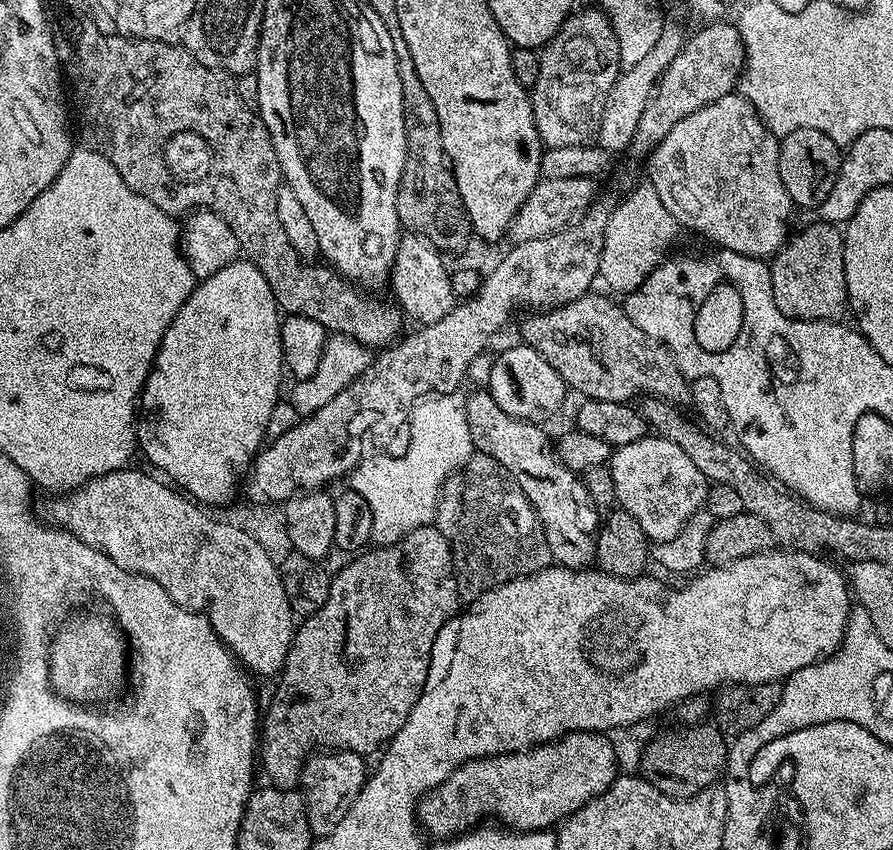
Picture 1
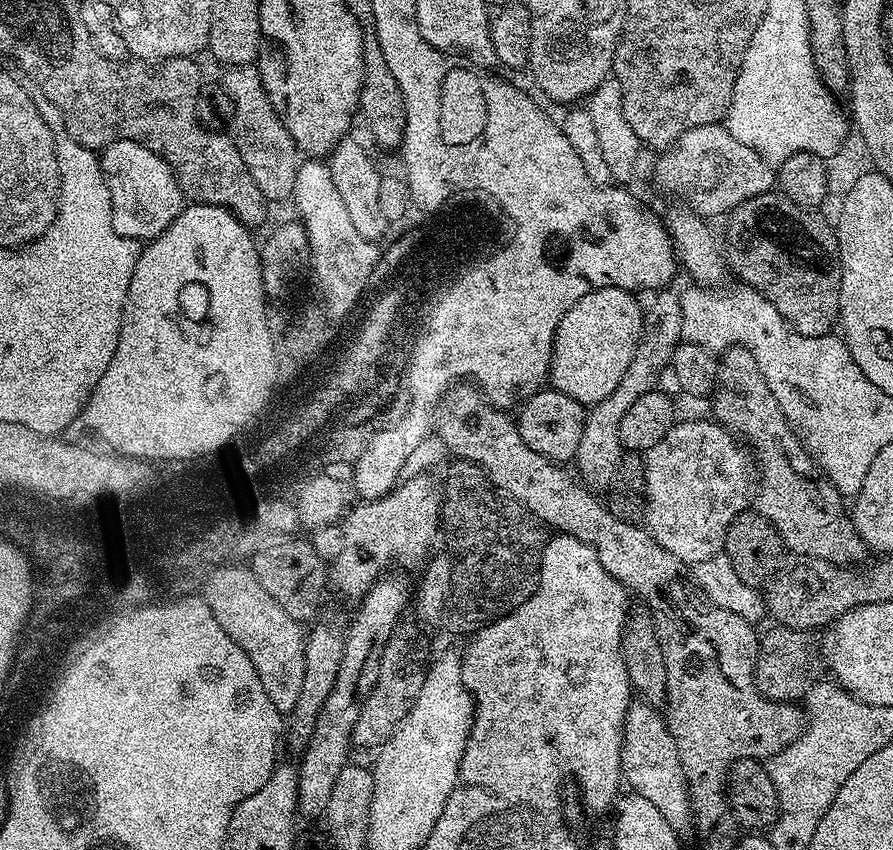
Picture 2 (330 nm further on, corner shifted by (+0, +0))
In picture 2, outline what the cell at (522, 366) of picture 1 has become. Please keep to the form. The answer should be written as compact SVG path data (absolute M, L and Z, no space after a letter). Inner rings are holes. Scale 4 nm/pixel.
M599 288L586 298L578 298L558 322L552 343L552 366L548 380L556 391L591 406L602 402L618 386L644 332L645 309L635 295L624 288Z

